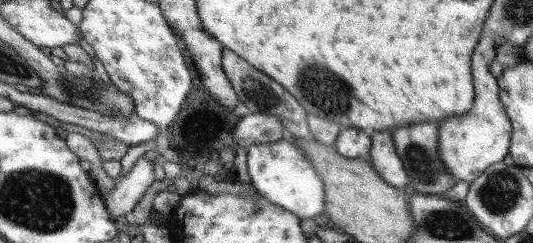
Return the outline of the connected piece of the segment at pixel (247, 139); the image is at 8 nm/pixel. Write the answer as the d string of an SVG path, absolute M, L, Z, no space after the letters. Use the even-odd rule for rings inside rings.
M248 113L236 122L232 139L239 147L250 147L258 143L274 142L286 136L280 117L270 113Z

